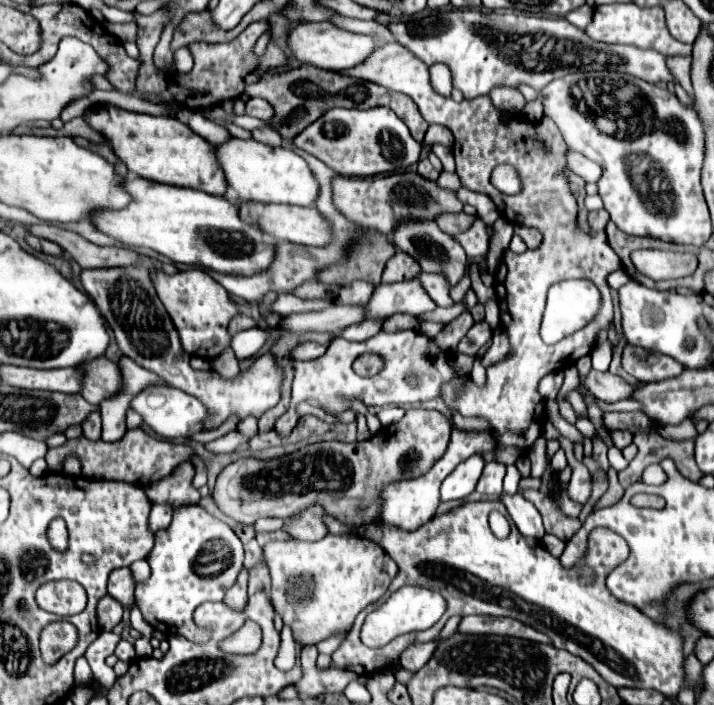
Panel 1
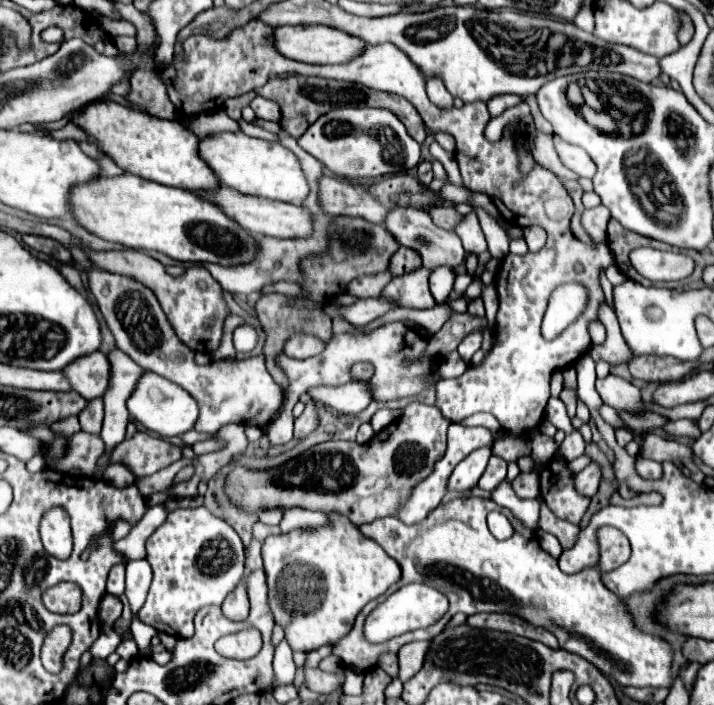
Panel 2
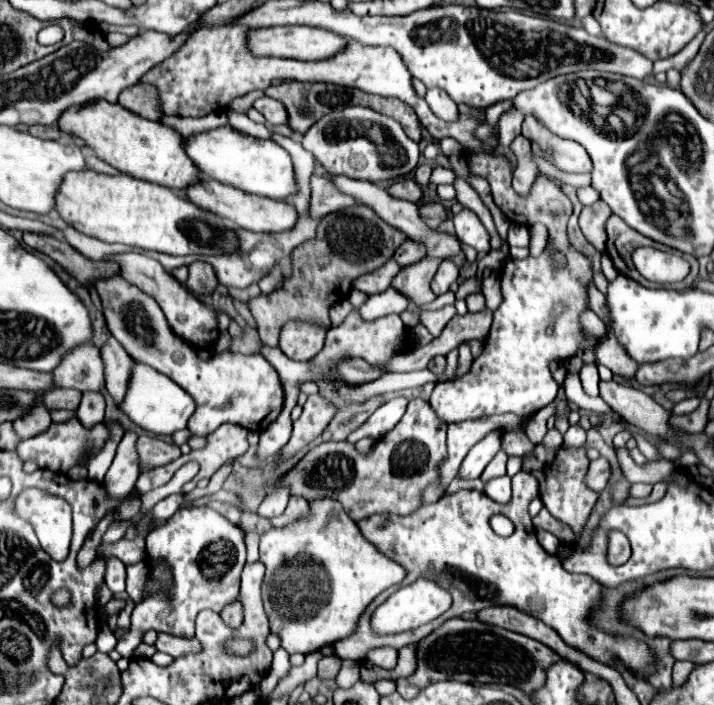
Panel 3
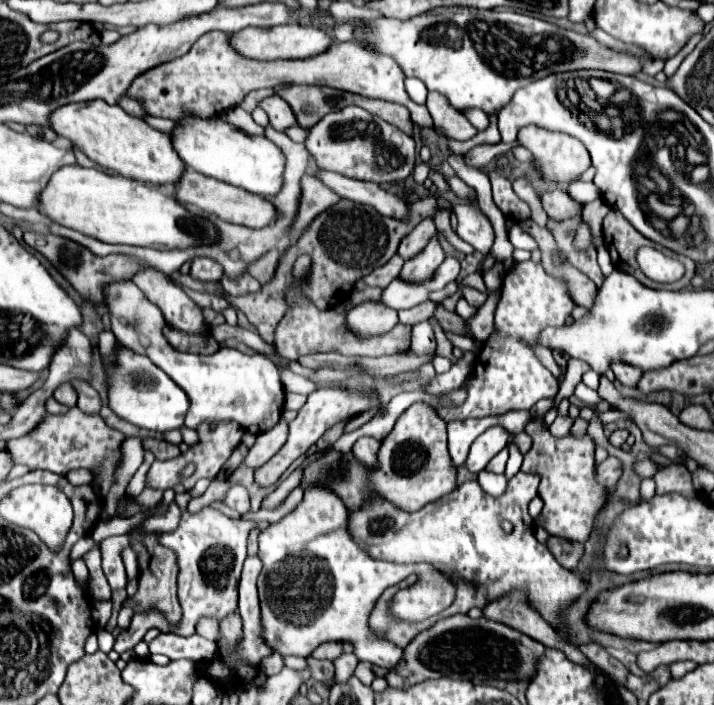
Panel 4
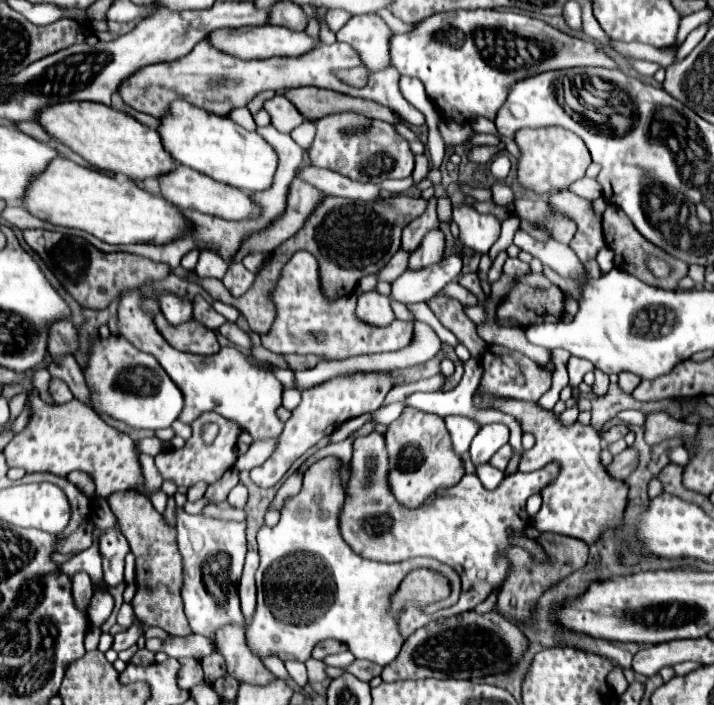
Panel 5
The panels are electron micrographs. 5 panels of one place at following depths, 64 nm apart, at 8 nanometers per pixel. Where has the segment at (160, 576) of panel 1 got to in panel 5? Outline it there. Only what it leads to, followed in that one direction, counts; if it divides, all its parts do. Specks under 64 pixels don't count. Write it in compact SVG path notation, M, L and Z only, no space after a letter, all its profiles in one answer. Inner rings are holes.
M176 508L176 530L178 548L184 560L182 598L186 602L186 616L192 632L206 636L212 642L212 666L204 666L204 674L208 680L216 680L226 674L226 664L216 644L216 630L226 624L246 628L238 598L238 580L246 556L246 524L214 520L200 514L192 516L184 508ZM130 626L128 630L124 630L124 632L120 632L120 634L116 634L114 636L114 644L112 644L112 650L116 650L116 652L120 652L120 650L126 650L128 646L132 646L132 644L136 644L136 640L138 640L138 626Z

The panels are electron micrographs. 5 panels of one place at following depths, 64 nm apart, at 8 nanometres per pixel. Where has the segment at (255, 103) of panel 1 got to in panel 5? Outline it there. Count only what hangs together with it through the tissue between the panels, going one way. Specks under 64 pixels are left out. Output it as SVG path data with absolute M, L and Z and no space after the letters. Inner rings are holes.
M276 94L272 100L268 100L264 104L264 110L272 116L274 128L280 130L280 132L284 132L284 134L290 134L296 126L300 126L304 122L304 116L282 94Z

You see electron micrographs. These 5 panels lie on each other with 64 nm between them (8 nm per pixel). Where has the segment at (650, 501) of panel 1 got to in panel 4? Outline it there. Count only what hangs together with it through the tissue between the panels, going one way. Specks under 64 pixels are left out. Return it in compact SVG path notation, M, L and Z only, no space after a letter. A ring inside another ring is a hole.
M670 464L670 466L660 468L654 480L656 480L656 494L678 492L686 498L696 496L696 490L692 488L692 482L690 482L690 472L682 464Z

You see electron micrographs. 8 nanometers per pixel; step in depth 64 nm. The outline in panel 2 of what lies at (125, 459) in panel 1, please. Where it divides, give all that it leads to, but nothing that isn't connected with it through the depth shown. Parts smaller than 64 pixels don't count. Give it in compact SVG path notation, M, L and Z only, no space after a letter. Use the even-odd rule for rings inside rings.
M78 432L70 438L66 456L62 460L58 460L58 464L54 468L62 470L62 472L78 468L86 476L92 476L96 470L96 460L102 452L104 452L104 442L100 436ZM138 432L132 440L124 440L112 452L112 462L124 462L138 478L154 474L178 458L182 458L180 446L148 436L146 432Z

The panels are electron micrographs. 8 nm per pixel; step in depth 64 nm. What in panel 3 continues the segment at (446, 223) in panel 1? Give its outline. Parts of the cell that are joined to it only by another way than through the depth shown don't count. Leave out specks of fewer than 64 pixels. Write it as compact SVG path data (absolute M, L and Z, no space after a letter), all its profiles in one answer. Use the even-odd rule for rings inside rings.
M440 202L420 204L418 210L420 210L420 218L422 218L428 226L432 226L432 228L436 228L436 226L446 218L446 210L444 210L444 206L442 206Z

